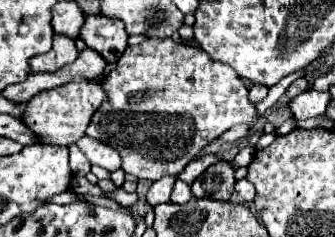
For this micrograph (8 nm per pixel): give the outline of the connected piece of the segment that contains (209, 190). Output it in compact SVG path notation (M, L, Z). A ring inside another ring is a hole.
M220 161L206 169L194 183L192 183L192 195L194 197L208 197L216 201L230 201L234 193L234 169L230 163Z

